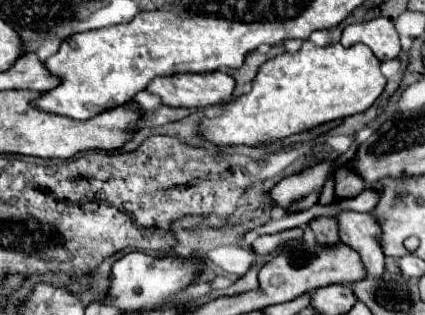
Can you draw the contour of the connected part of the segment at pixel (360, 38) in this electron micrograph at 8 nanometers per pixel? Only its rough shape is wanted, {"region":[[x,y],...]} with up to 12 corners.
{"region":[[389,18],[347,26],[341,44],[365,44],[379,62],[401,52],[399,34]]}

